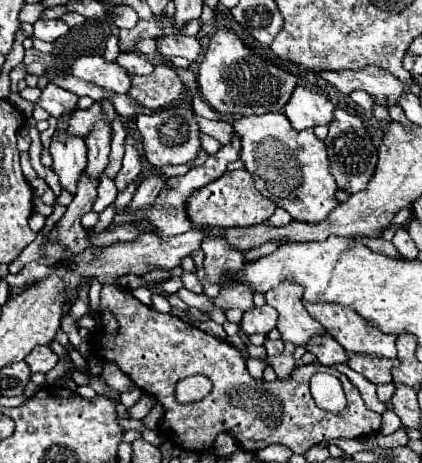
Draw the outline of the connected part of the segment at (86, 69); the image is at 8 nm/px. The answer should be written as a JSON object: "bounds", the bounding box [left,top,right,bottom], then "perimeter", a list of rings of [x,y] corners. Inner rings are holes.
{"bounds":[69,57,131,93],"perimeter":[[[79,57],[69,71],[77,79],[97,83],[117,93],[127,93],[131,89],[131,75],[127,73],[127,69],[123,69],[115,61],[107,61],[105,57]]]}

